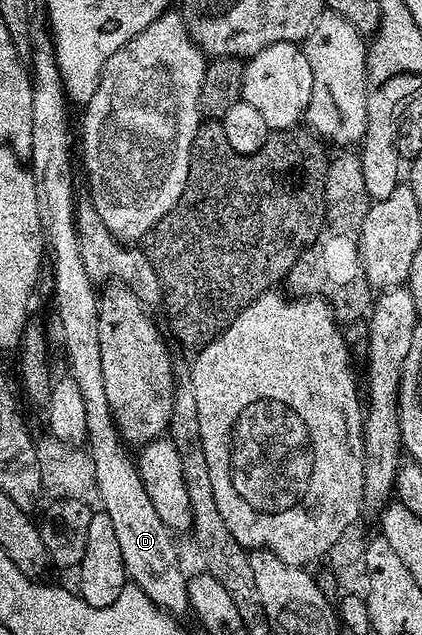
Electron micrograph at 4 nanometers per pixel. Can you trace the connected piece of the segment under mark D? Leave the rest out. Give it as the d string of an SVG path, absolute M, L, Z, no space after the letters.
M39 23L31 26L31 56L29 58L29 72L31 74L31 90L33 91L33 147L29 158L29 170L36 181L37 204L40 208L40 219L43 224L43 235L46 238L46 248L49 250L49 269L55 276L55 304L53 310L61 315L66 328L66 340L62 350L67 354L67 361L71 364L69 375L79 384L79 390L85 403L87 416L86 440L91 441L89 454L95 474L95 490L101 509L113 521L114 533L121 547L121 558L124 559L126 576L153 598L161 608L172 615L187 613L189 609L187 597L188 574L183 574L179 566L179 549L175 546L173 531L157 515L157 507L153 507L153 499L143 486L139 474L138 464L126 453L125 442L111 416L109 399L105 399L105 379L101 372L101 343L97 340L97 319L99 318L99 297L97 285L92 274L85 267L81 259L79 236L75 230L75 169L71 166L71 125L67 122L67 105L69 98L64 88L61 70L56 58L53 38L46 28Z

